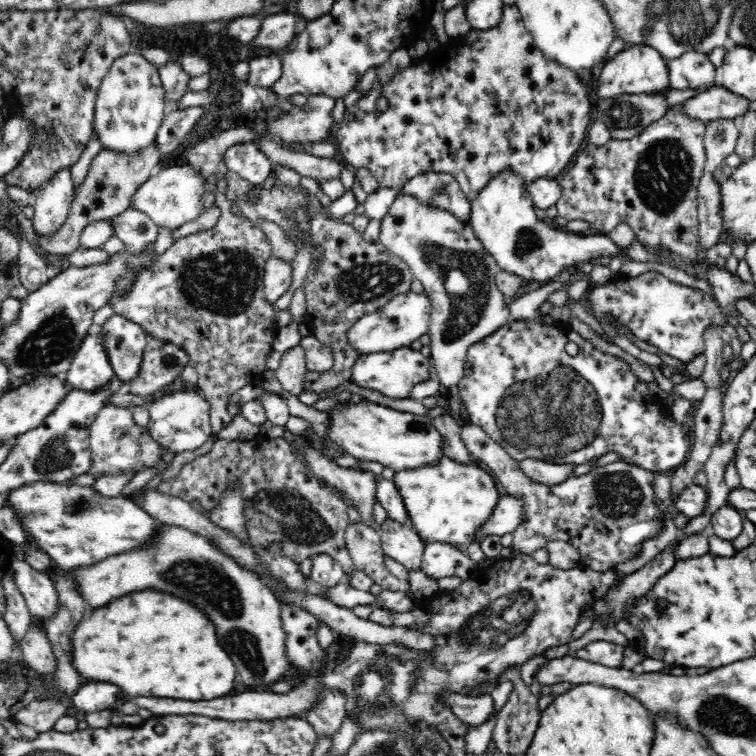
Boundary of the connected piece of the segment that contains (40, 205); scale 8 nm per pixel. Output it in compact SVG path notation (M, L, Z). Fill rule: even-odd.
M70 169L58 170L56 174L43 186L43 190L35 195L32 200L31 209L34 214L31 218L34 232L41 238L52 238L64 224L69 215L69 208L74 193L74 183L72 183Z

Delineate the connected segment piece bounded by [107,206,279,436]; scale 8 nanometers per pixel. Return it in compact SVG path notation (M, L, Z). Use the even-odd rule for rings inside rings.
M228 206L222 209L220 216L216 224L208 230L200 233L189 234L172 244L163 254L155 258L154 262L147 268L134 273L131 278L132 285L128 290L116 290L116 292L109 298L107 302L112 307L114 314L120 314L124 318L135 322L142 326L147 333L148 338L159 340L160 342L167 342L174 346L180 347L189 356L189 365L197 370L199 379L197 381L198 389L201 395L209 403L210 406L210 424L212 424L212 432L214 436L218 435L220 431L229 426L232 422L231 415L228 411L228 404L230 403L231 397L246 386L252 385L254 382L254 376L262 376L266 368L266 358L268 354L273 351L273 342L275 334L278 334L278 322L274 321L274 312L277 308L272 306L272 303L268 302L263 297L263 270L265 262L272 253L270 243L267 240L266 235L262 233L262 230L258 227L252 227L263 223L259 219L247 220L243 214L234 215L230 212Z

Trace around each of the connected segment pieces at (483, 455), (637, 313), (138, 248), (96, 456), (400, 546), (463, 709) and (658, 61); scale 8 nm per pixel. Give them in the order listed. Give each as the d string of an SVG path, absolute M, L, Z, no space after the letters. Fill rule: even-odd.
M468 421L460 428L460 435L464 447L470 452L473 460L485 467L510 495L518 495L526 501L523 522L513 533L514 540L510 547L512 550L531 555L538 548L556 540L570 543L580 551L581 561L592 570L604 572L612 570L618 562L630 558L640 552L645 540L654 538L660 530L661 518L658 509L654 507L650 483L654 473L641 467L625 463L624 461L612 462L605 466L595 467L593 472L566 479L555 485L545 485L534 482L524 473L518 461L514 461L504 448L492 439L478 424Z
M648 270L638 276L628 277L619 273L618 278L599 285L594 285L585 293L587 307L585 310L592 314L601 324L609 324L614 330L628 330L638 342L646 342L650 346L656 346L665 352L678 358L683 363L689 363L696 356L703 354L706 348L704 332L710 326L724 328L726 324L735 323L740 312L732 305L726 309L719 305L719 302L710 293L703 293L700 289L681 290L674 280L670 280L659 271Z
M128 208L110 221L114 225L115 236L122 240L128 254L146 254L154 246L158 227L148 214Z
M112 404L104 406L89 427L89 440L93 457L90 474L98 478L104 474L117 474L122 471L139 473L148 466L156 466L162 459L168 459L164 449L150 437L148 430L142 430L135 424L132 408Z
M387 519L377 532L380 534L379 543L385 558L402 564L409 571L421 568L423 542L416 530Z
M490 693L446 694L444 701L462 721L470 723L471 726L480 726L494 712L494 699Z
M630 45L615 58L600 65L600 74L595 78L598 101L616 98L622 94L656 93L669 86L669 74L665 59L650 46Z

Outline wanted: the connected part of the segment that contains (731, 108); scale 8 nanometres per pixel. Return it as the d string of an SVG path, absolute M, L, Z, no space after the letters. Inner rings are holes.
M722 86L702 90L699 95L682 102L684 111L704 122L715 118L739 121L750 112L751 100Z

